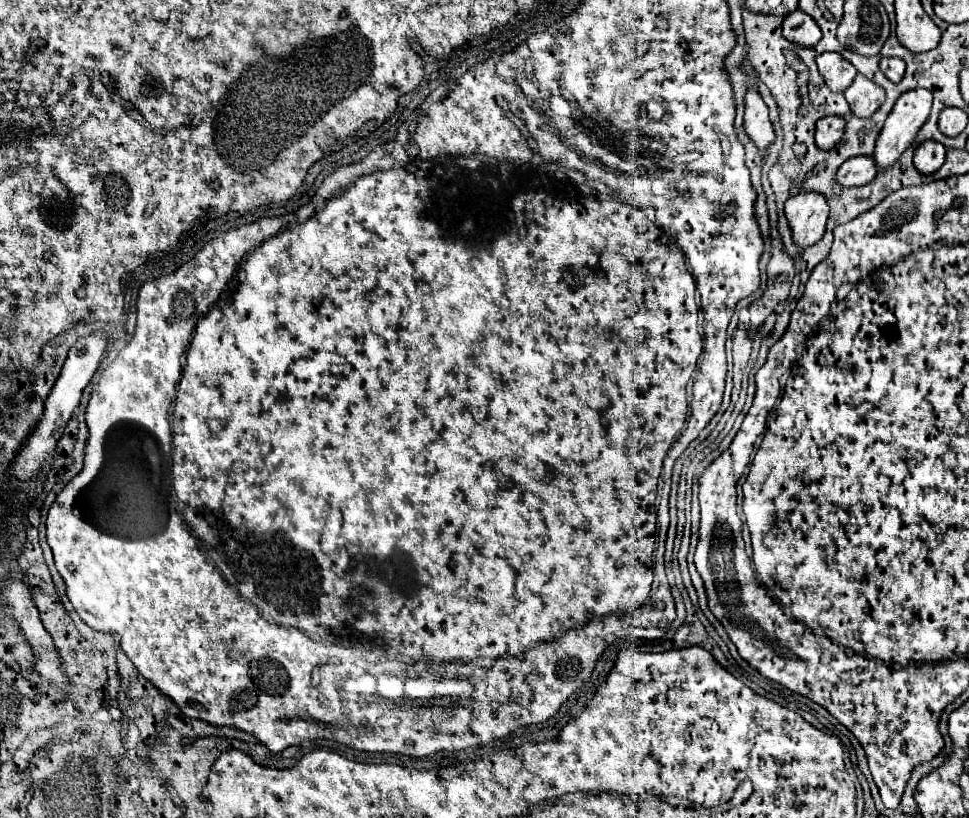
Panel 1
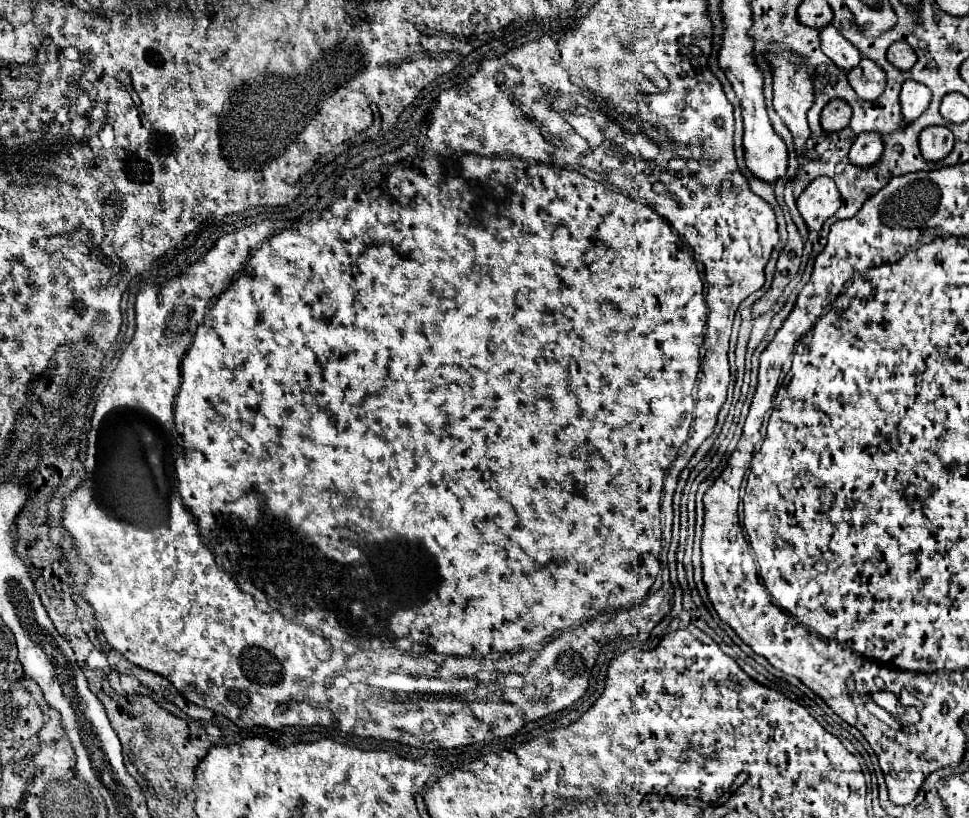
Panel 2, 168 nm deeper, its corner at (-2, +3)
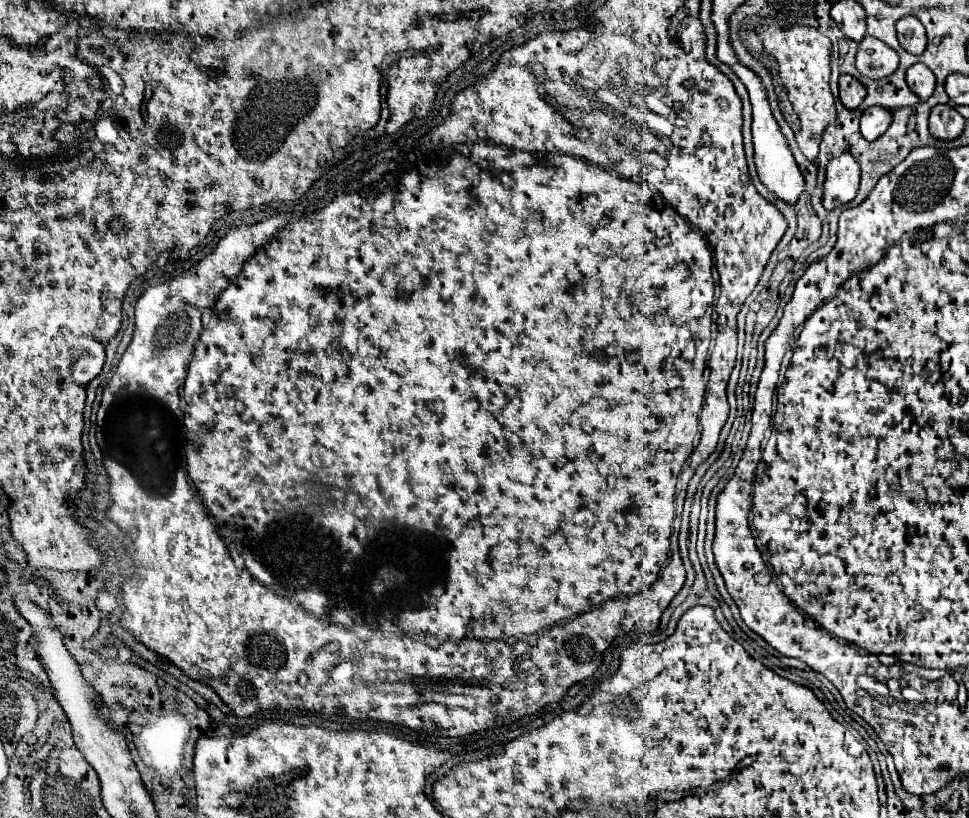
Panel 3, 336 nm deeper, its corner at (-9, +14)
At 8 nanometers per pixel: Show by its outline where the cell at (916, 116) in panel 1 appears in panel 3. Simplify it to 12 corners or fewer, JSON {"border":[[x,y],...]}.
{"border":[[918,62],[906,70],[910,90],[928,100],[936,78],[932,70]]}

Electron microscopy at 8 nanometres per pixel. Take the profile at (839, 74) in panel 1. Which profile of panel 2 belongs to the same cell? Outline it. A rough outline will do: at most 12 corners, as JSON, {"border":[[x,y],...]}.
{"border":[[829,25],[821,51],[845,73],[861,61],[859,51]]}

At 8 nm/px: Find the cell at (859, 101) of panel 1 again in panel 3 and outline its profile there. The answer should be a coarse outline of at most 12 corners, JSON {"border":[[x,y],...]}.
{"border":[[874,36],[858,44],[856,66],[884,78],[898,68],[898,54]]}

